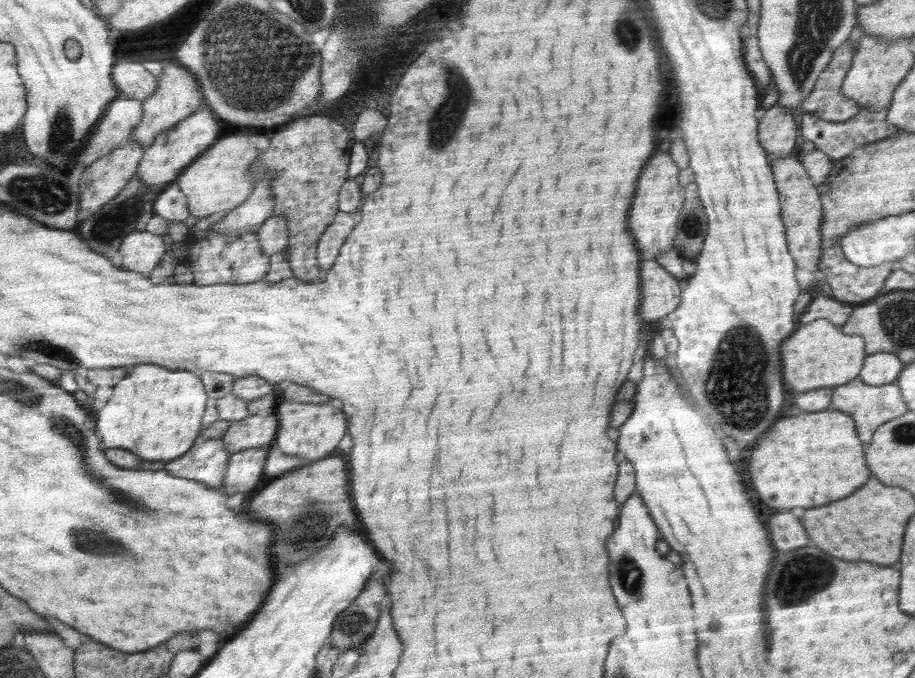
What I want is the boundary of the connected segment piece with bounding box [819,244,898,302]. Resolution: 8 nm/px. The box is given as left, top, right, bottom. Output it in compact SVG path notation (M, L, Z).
M838 244L826 246L819 260L819 270L826 274L832 296L842 302L866 302L882 292L886 280L898 265L885 262L864 268L846 260Z

